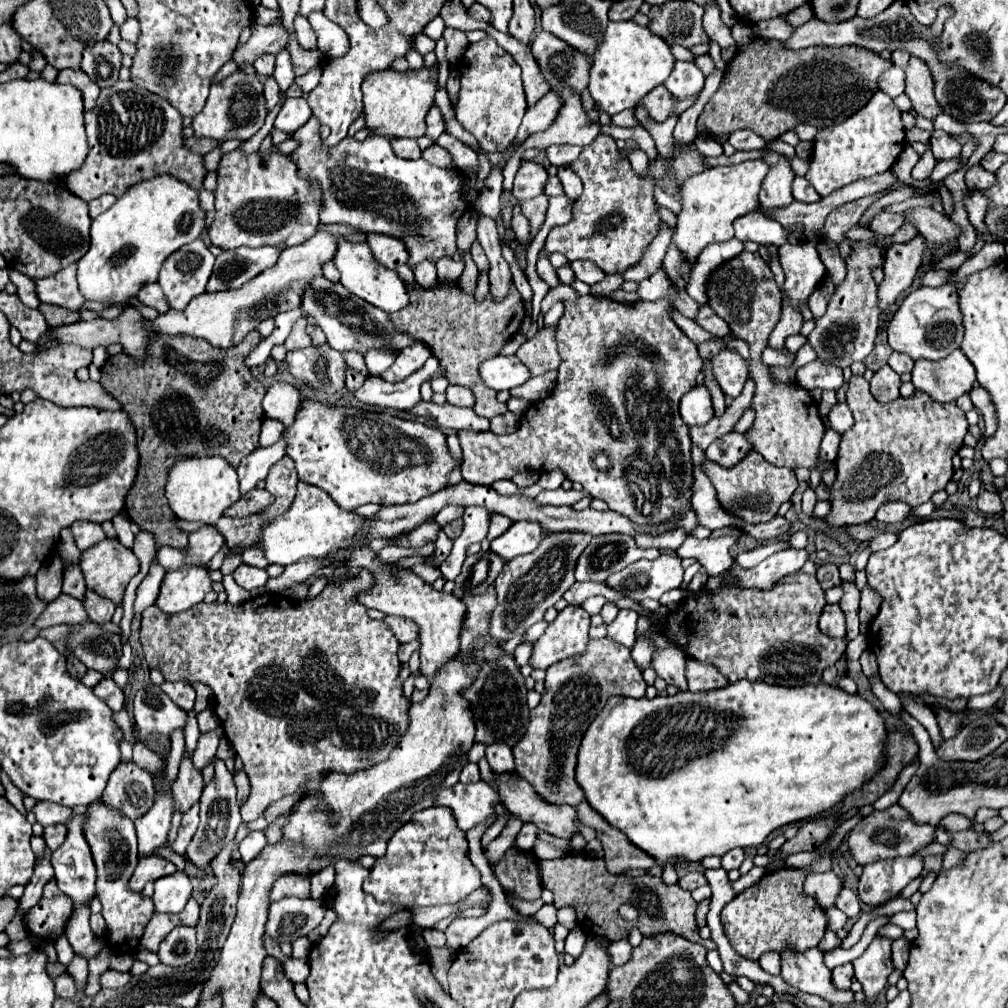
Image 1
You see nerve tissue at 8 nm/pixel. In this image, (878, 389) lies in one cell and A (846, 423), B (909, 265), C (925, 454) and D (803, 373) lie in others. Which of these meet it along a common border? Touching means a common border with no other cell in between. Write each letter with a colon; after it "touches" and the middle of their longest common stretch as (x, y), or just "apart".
A: apart
B: apart
C: touches (876, 399)
D: apart

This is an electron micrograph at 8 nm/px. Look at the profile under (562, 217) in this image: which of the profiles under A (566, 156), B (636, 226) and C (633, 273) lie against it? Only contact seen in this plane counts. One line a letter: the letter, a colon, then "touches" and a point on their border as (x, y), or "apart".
A: apart
B: touches (564, 223)
C: apart

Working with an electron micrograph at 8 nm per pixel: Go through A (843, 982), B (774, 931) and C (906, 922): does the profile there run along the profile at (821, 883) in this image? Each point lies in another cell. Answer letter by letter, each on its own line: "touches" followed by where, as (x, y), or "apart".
A: apart
B: touches (810, 895)
C: apart

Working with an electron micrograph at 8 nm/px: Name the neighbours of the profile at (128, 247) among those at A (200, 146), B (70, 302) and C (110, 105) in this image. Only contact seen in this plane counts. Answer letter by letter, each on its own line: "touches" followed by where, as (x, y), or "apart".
A: apart
B: touches (77, 283)
C: touches (161, 175)

